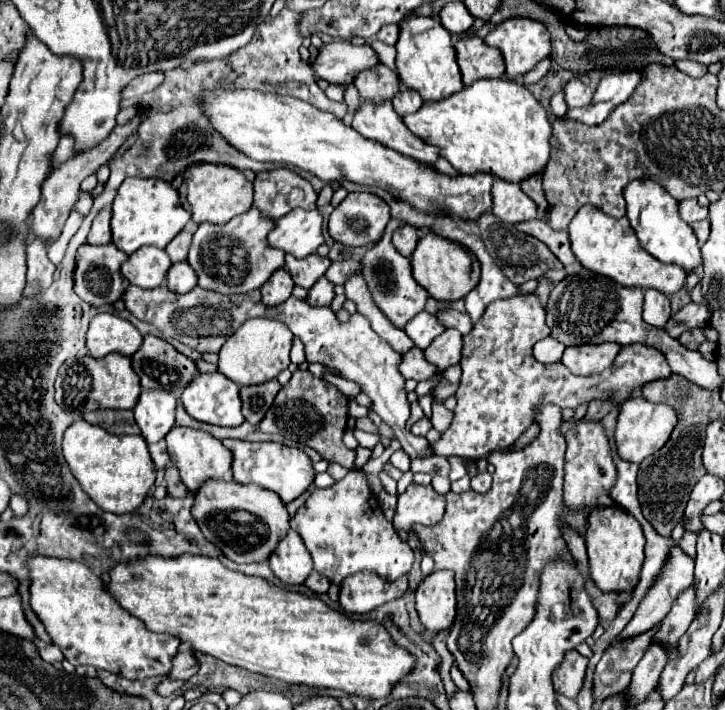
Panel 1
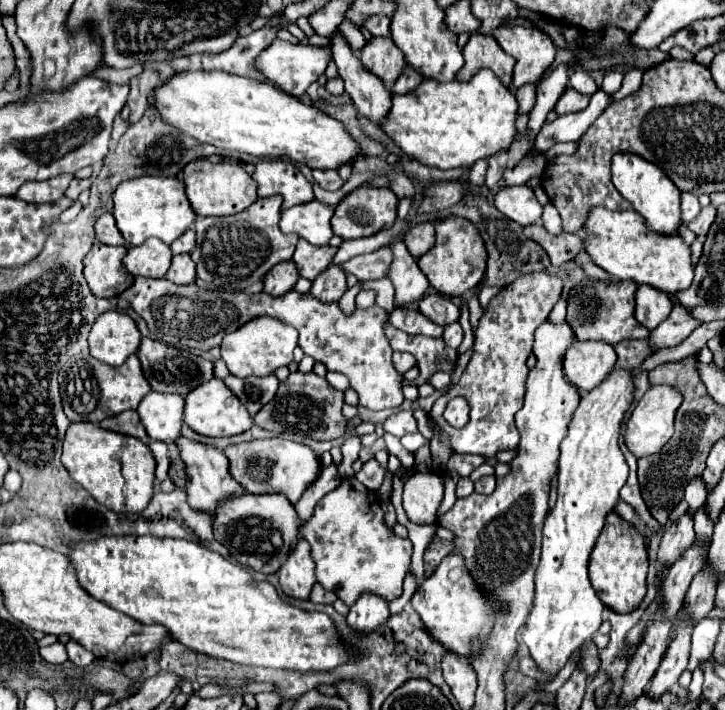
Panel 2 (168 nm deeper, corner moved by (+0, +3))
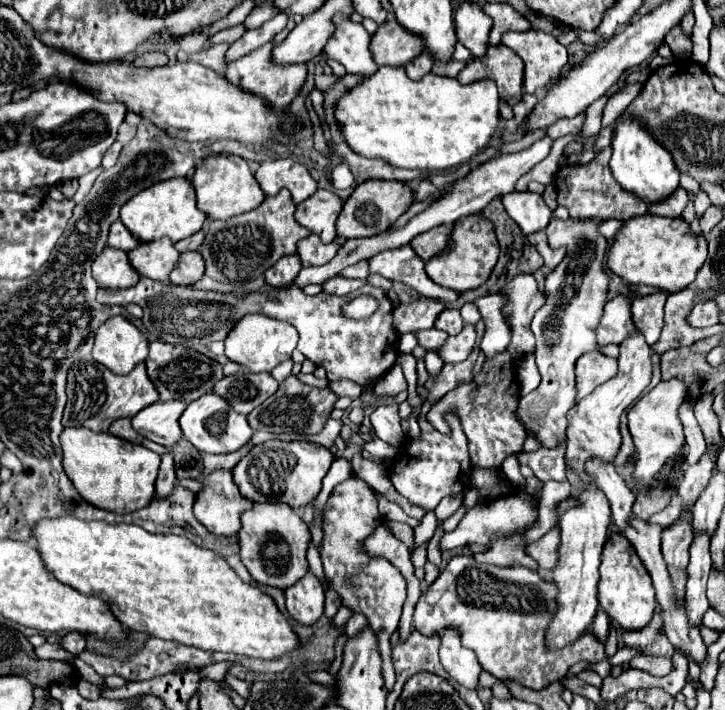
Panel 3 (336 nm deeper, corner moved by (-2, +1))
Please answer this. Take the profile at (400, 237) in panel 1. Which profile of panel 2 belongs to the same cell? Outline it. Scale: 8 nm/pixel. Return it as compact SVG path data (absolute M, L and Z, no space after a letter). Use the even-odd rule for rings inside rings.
M423 222L413 226L411 230L407 230L407 234L403 236L403 242L407 244L407 250L411 252L413 258L419 258L421 254L425 254L427 250L431 250L431 246L435 244L435 230L431 222Z

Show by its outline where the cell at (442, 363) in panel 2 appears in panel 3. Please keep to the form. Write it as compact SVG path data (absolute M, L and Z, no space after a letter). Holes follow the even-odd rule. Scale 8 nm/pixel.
M465 326L461 334L449 336L443 348L437 352L443 358L443 362L463 362L473 352L475 338L477 338L475 326Z

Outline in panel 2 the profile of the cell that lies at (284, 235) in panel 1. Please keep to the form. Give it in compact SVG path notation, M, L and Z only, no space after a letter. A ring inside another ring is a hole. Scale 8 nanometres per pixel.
M317 200L307 204L297 204L281 214L279 228L283 234L297 234L299 238L305 238L309 244L323 246L331 240L331 220L333 208L327 204L321 204Z

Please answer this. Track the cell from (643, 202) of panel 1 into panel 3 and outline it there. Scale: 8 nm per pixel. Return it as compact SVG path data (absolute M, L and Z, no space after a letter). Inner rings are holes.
M627 118L619 120L615 126L615 136L611 142L613 156L611 156L611 170L615 180L625 188L627 192L637 194L645 202L657 202L673 194L673 190L679 186L679 170L673 162L673 156L669 150L663 148L655 140L655 136L637 120L637 118Z

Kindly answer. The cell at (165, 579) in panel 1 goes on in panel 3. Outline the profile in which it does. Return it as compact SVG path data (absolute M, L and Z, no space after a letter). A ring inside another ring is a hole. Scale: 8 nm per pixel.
M75 516L45 518L33 526L37 552L53 576L83 594L103 598L113 616L129 630L145 632L155 638L175 640L209 652L233 652L255 658L277 658L299 646L289 622L277 610L275 602L257 586L243 582L223 556L199 548L191 540L173 534L149 534L141 526L85 522Z

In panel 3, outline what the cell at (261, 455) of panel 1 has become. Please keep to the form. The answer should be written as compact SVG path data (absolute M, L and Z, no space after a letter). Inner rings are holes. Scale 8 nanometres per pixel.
M269 440L265 444L255 446L235 468L233 480L239 492L251 502L263 504L289 504L299 510L305 504L311 504L321 492L321 482L329 472L335 456L321 444L305 442L305 440Z

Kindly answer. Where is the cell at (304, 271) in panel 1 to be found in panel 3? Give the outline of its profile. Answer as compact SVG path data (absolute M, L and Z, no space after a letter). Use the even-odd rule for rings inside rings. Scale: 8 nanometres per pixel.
M311 234L297 244L297 254L301 256L303 266L321 266L329 262L337 254L337 250L339 250L337 242L325 244L317 234Z

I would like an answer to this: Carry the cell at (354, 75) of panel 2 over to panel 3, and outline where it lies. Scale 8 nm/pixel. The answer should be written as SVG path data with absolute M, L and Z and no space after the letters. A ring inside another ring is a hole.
M335 14L331 22L335 24L335 30L329 36L329 44L325 44L323 52L341 62L351 74L371 76L377 70L369 50L371 34L363 28L363 24L351 22L345 14Z

